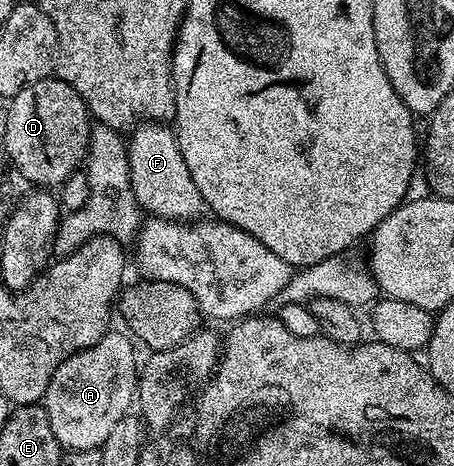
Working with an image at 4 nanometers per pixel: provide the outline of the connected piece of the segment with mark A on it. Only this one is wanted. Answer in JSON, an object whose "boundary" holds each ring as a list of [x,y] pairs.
{"boundary":[[[115,331],[105,333],[98,343],[64,360],[51,376],[42,404],[63,450],[101,448],[116,423],[131,412],[130,405],[136,399],[138,359],[133,342],[125,337]]]}

